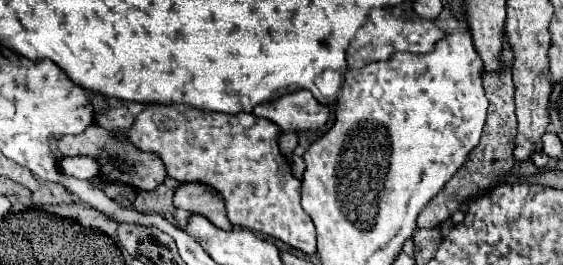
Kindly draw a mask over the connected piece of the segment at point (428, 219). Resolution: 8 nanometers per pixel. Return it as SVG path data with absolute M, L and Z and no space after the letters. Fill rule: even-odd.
M502 32L504 34L504 40L502 40L502 54L500 54L500 62L502 62L502 70L498 70L498 72L488 72L488 70L484 70L484 74L482 74L482 84L484 84L484 92L486 92L486 98L488 98L488 102L490 102L490 106L488 106L488 118L486 118L486 124L484 124L484 132L482 132L482 138L480 138L480 144L470 152L470 156L466 158L466 162L462 164L462 168L446 182L446 186L426 204L426 208L422 208L422 212L418 214L418 228L436 228L436 226L440 226L446 218L450 218L456 210L458 210L458 206L464 202L464 200L468 200L468 198L474 198L474 196L478 196L478 194L482 194L482 192L486 192L488 188L492 188L492 184L496 182L496 178L500 176L500 174L504 174L504 172L508 172L512 166L514 166L514 156L512 156L512 152L514 152L514 138L516 138L516 114L514 114L514 86L512 86L512 62L514 62L514 54L512 54L512 48L510 48L510 42L508 42L508 38L506 38L506 32Z

